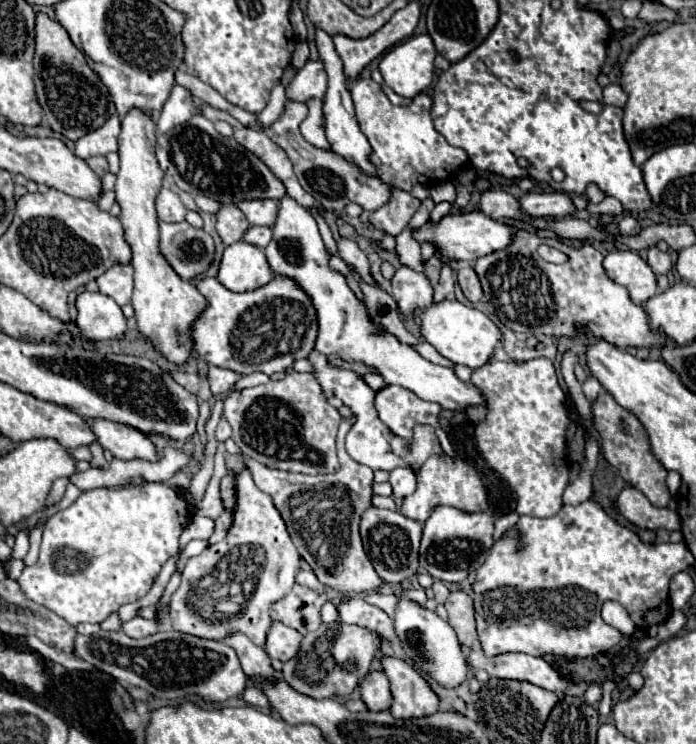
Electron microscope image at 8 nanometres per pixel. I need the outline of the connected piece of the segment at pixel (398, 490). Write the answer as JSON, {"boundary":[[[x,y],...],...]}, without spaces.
{"boundary":[[[393,469],[389,483],[393,487],[393,497],[395,499],[403,499],[407,495],[411,495],[417,487],[417,477],[411,469]]]}

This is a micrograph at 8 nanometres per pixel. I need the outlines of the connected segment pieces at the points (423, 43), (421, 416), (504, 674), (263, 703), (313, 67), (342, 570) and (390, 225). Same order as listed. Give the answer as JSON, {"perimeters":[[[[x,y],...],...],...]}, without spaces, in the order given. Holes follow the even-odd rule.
{"perimeters":[[[[415,35],[387,51],[379,63],[385,83],[401,97],[423,93],[435,71],[435,45],[429,35]]],[[[395,385],[377,391],[375,407],[381,421],[401,437],[411,437],[411,429],[415,423],[427,423],[437,427],[437,415],[441,411],[437,403],[423,401],[413,391]]],[[[471,651],[469,661],[475,669],[485,669],[491,677],[529,681],[555,693],[565,691],[569,685],[569,681],[565,681],[543,657],[533,657],[525,653],[503,653],[489,659],[483,655],[483,651]]],[[[259,687],[245,689],[243,699],[245,699],[249,705],[253,705],[253,707],[271,707],[271,705],[269,705],[269,699],[267,699],[267,695],[265,695],[265,691],[259,689]]],[[[309,61],[291,81],[287,87],[287,97],[305,103],[311,97],[323,97],[323,91],[327,91],[327,73],[323,71],[323,63]]],[[[339,437],[339,461],[341,469],[333,475],[297,475],[287,471],[277,471],[261,465],[259,461],[243,455],[245,469],[251,471],[255,485],[271,495],[277,511],[281,513],[287,531],[299,551],[299,555],[313,567],[317,579],[323,585],[329,585],[345,595],[353,593],[367,593],[381,585],[379,575],[375,573],[369,557],[363,551],[361,537],[359,537],[359,521],[367,507],[371,507],[371,485],[373,485],[373,471],[365,465],[355,463],[343,445],[343,437]],[[287,481],[297,485],[311,485],[323,497],[287,497]]],[[[389,187],[389,191],[391,191],[389,201],[369,215],[369,223],[375,229],[395,237],[409,225],[411,217],[417,213],[421,201],[415,199],[409,191],[403,191],[397,187]]]]}

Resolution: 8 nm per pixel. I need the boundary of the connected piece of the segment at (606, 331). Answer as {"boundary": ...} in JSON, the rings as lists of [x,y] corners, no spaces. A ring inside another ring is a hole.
{"boundary":[[[517,231],[513,245],[477,259],[475,271],[483,285],[487,311],[505,327],[517,333],[543,335],[577,335],[577,329],[587,325],[591,337],[603,337],[617,347],[655,347],[665,341],[665,335],[651,329],[649,317],[641,305],[635,305],[629,291],[613,283],[603,269],[603,255],[589,243],[581,249],[569,247],[553,239],[541,239],[527,231]],[[547,243],[567,255],[563,265],[547,263],[539,257],[537,247]]]}

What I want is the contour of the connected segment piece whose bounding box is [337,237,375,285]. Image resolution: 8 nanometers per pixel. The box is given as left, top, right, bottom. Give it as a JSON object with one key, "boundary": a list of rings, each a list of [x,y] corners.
{"boundary":[[[341,237],[339,241],[337,241],[337,253],[339,253],[339,257],[347,263],[347,265],[351,265],[353,267],[353,271],[361,277],[361,281],[365,281],[365,283],[375,283],[375,279],[373,279],[373,275],[371,275],[371,269],[369,269],[369,259],[367,259],[367,255],[363,253],[363,249],[353,241],[353,239],[345,239],[345,237]]]}

